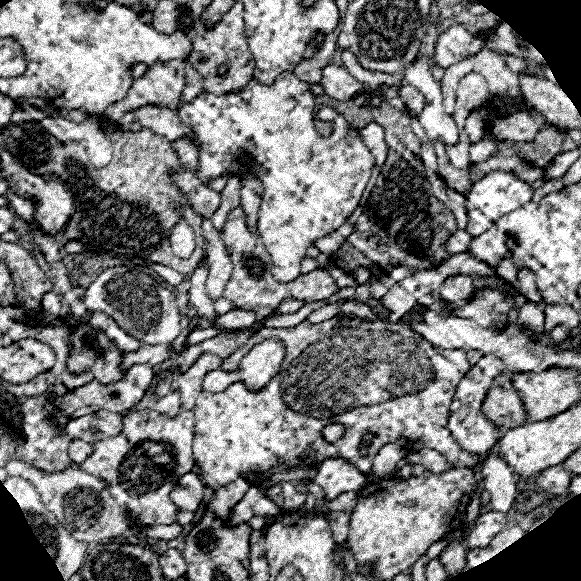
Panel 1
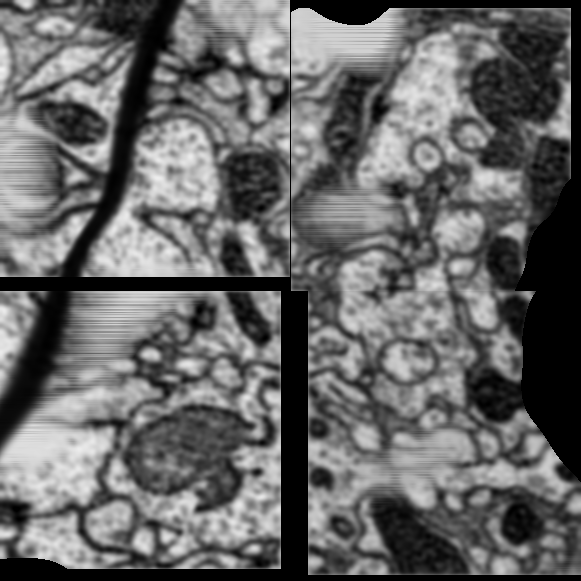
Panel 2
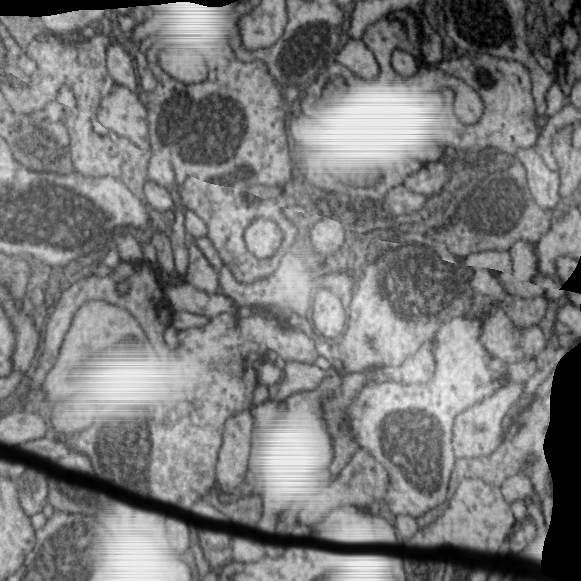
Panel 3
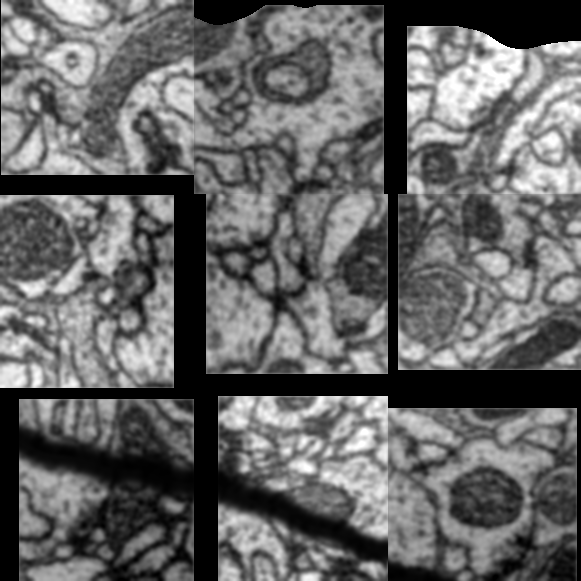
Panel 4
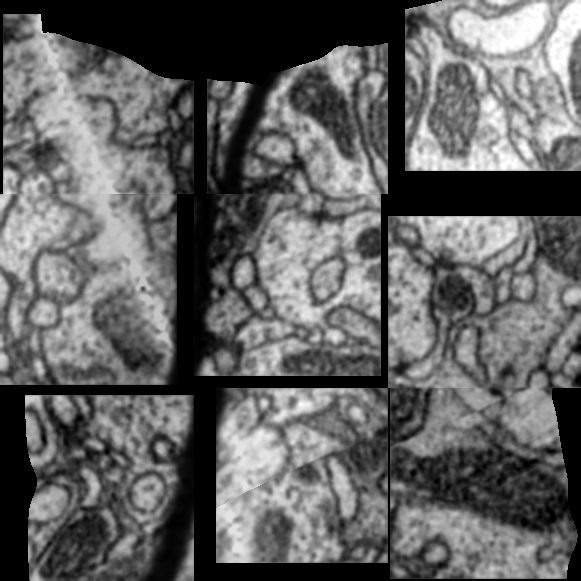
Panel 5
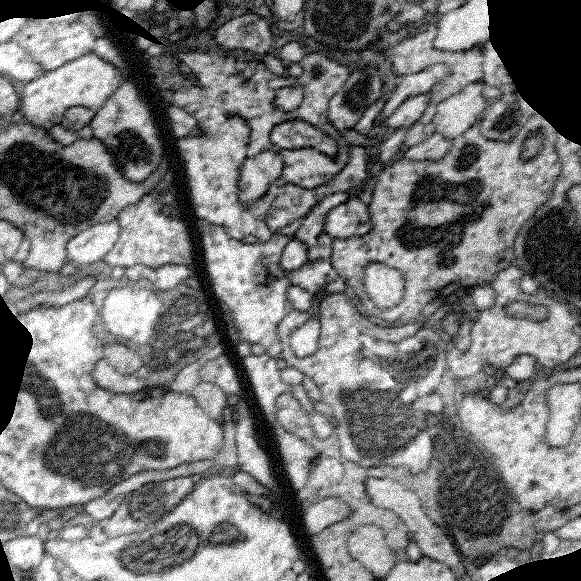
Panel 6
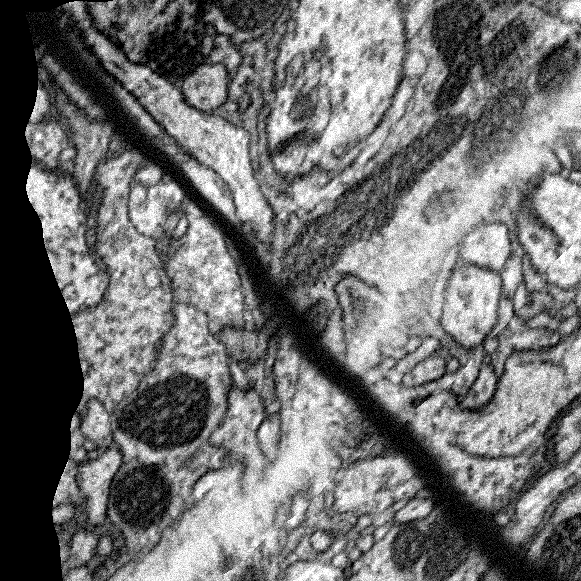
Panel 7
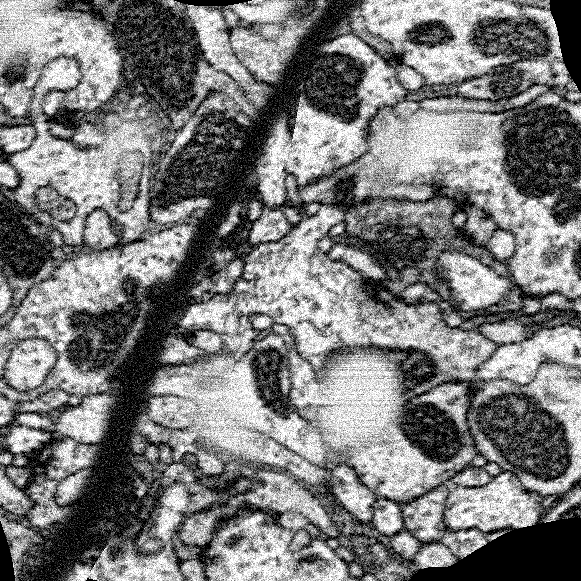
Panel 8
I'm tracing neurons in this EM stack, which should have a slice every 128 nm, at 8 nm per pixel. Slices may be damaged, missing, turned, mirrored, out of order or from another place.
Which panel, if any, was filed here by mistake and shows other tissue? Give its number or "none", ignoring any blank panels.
7

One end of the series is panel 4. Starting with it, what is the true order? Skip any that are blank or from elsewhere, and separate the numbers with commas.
4, 1, 2, 5, 6, 8, 3

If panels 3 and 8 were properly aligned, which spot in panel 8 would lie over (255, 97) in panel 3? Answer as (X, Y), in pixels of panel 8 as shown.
(62, 286)

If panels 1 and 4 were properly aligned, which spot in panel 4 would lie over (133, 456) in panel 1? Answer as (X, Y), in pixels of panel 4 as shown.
(490, 483)

